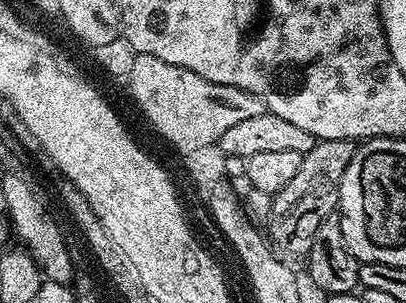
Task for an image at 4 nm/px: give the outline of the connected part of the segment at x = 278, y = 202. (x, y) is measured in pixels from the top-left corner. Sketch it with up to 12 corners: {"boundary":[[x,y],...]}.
{"boundary":[[320,140],[273,196],[268,236],[302,258],[335,215],[353,140]]}

